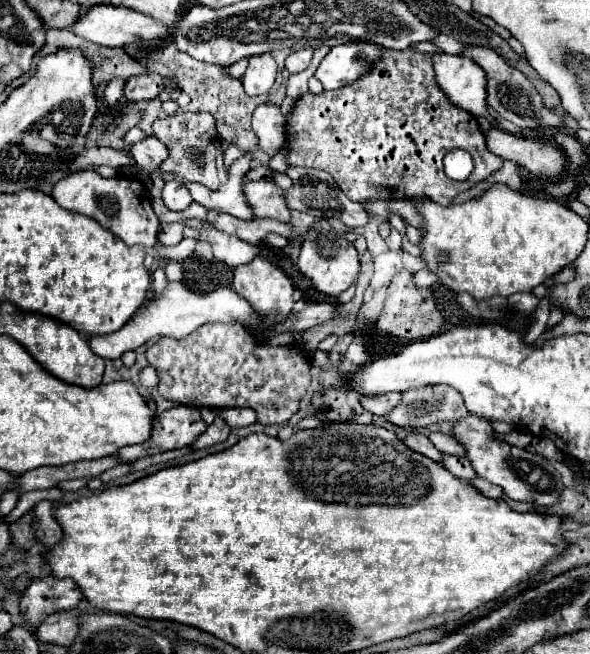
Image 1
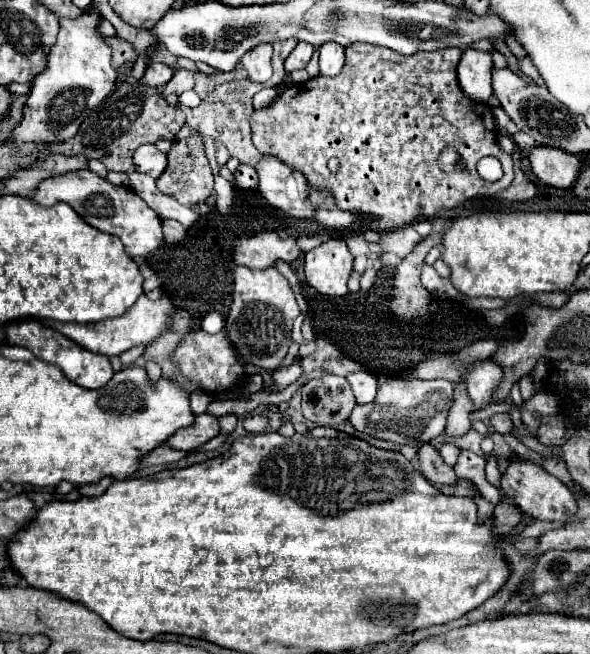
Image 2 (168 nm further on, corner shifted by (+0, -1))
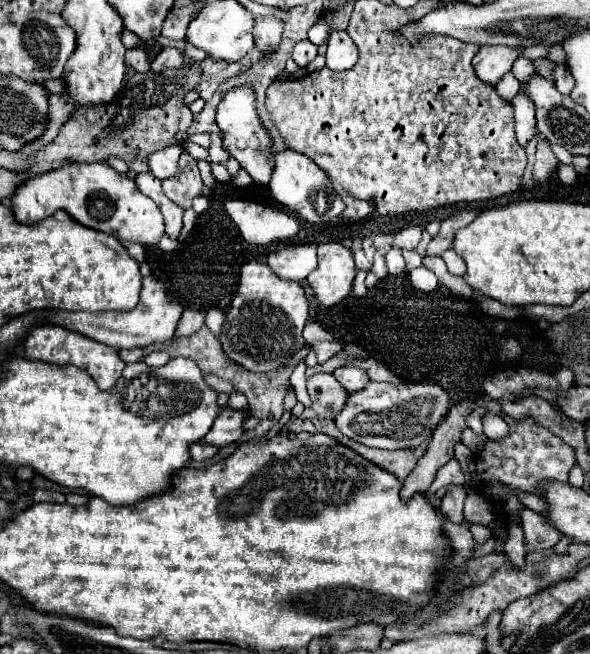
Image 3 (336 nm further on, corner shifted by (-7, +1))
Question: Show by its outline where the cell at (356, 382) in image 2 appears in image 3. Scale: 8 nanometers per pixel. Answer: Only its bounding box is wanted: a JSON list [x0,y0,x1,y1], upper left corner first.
[335,366,371,392]

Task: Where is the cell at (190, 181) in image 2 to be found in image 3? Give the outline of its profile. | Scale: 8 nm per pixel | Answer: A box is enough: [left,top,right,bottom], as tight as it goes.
[163,154,203,210]

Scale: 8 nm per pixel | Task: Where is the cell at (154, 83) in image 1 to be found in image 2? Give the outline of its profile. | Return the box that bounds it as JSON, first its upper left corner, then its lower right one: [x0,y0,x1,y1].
[142,62,174,88]

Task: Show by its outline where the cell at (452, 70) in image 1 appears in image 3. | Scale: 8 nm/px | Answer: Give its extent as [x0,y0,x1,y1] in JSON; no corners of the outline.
[473,46,519,86]

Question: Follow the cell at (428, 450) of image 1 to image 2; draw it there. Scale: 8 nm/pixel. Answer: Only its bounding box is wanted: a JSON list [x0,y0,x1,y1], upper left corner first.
[418,444,458,486]

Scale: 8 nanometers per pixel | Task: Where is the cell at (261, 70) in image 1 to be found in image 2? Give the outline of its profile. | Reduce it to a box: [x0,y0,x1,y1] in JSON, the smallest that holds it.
[242,44,272,82]

